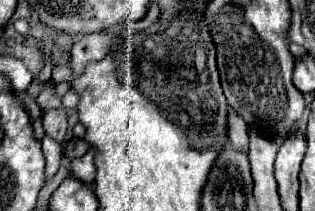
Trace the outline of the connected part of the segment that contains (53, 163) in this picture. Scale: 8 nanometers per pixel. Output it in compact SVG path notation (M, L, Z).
M44 134L42 150L44 150L44 156L46 156L46 180L50 180L58 170L60 156L62 156L62 144L52 140L48 134Z

